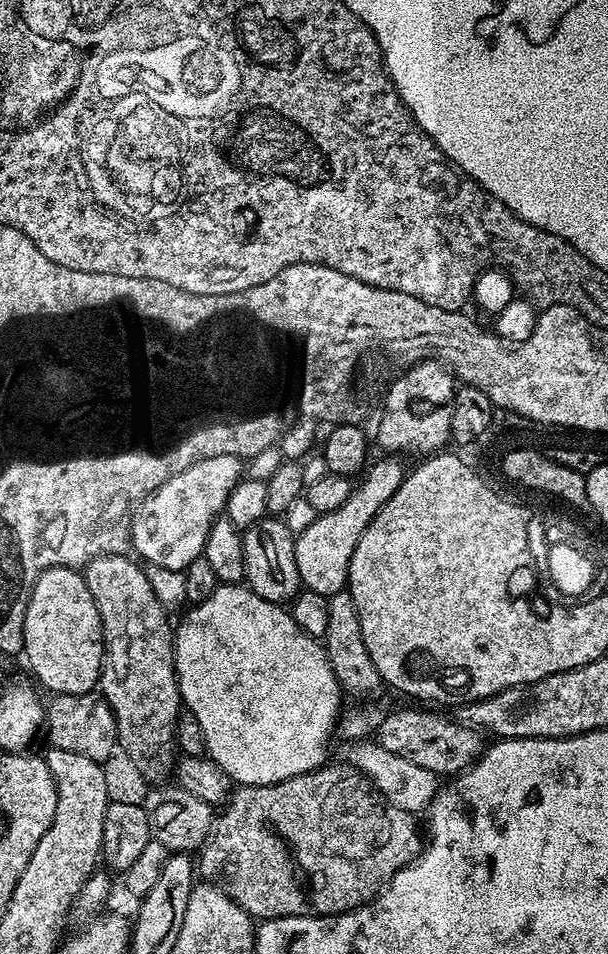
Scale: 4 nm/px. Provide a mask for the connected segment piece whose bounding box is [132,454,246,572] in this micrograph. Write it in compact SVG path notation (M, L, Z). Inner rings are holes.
M230 454L197 460L188 468L173 471L135 513L132 521L135 555L148 564L183 572L190 562L203 556L211 526L227 509L228 499L245 472L245 461Z

